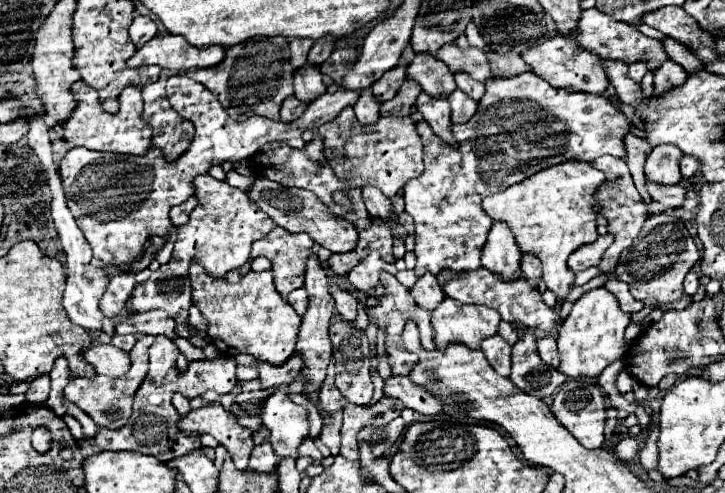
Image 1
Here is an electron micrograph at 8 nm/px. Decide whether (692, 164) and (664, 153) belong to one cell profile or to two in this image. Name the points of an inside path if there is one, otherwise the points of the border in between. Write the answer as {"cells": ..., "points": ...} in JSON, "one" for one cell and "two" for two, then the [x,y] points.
{"cells":"two","points":[[683,182],[678,163],[684,155]]}

